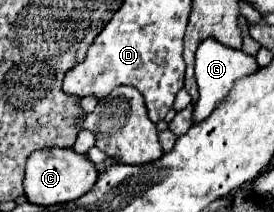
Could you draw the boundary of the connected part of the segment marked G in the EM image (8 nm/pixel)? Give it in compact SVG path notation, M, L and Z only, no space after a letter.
M208 39L206 43L200 43L198 51L196 51L196 81L198 81L198 91L200 91L200 99L194 105L194 119L202 121L206 119L214 107L226 99L228 91L232 89L232 85L244 77L250 75L252 71L258 69L256 57L250 57L242 51L234 51L230 47L224 47L222 43L216 43L214 39Z

